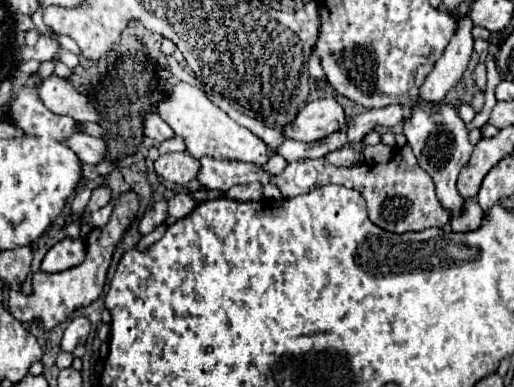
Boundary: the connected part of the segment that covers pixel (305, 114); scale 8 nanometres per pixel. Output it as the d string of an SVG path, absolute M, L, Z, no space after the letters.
M324 98L306 104L296 116L296 120L284 126L284 136L302 142L316 142L344 128L346 128L344 108L334 98Z

